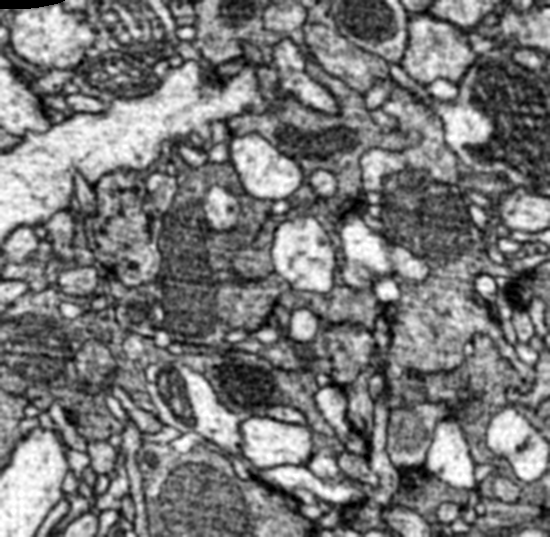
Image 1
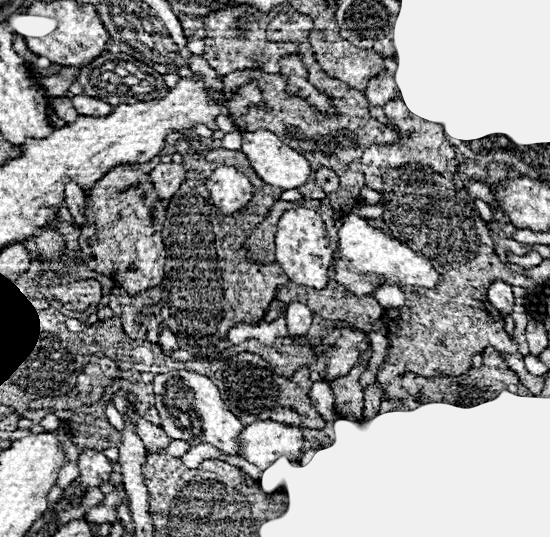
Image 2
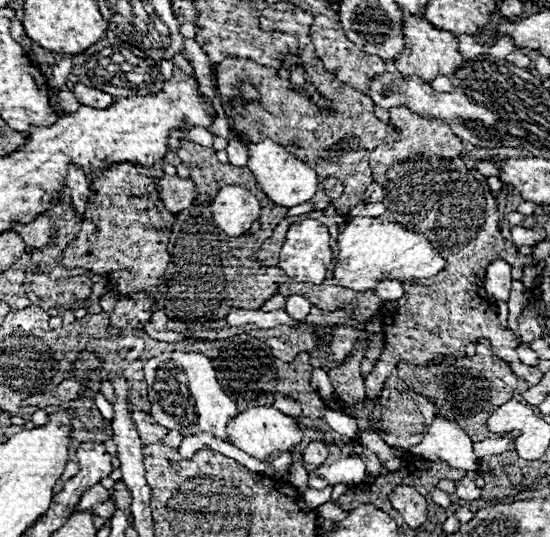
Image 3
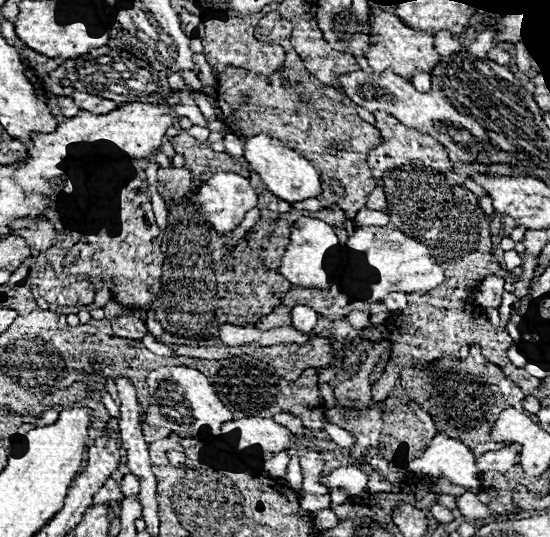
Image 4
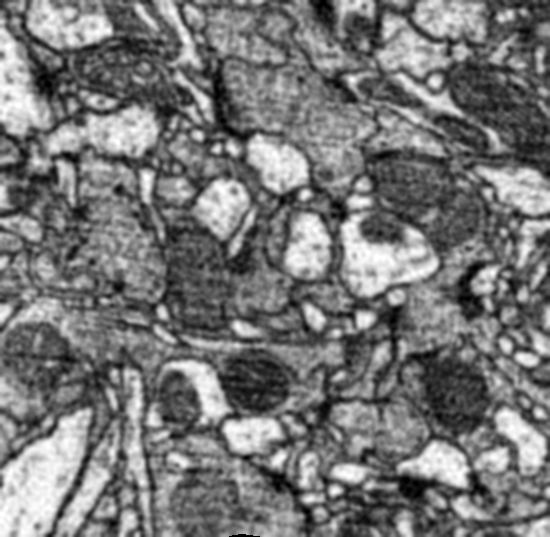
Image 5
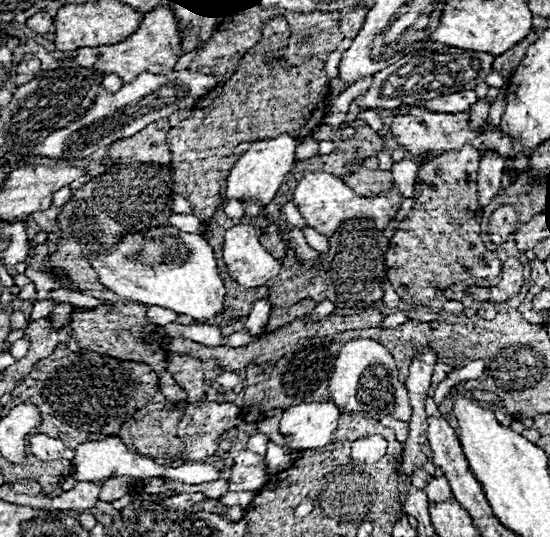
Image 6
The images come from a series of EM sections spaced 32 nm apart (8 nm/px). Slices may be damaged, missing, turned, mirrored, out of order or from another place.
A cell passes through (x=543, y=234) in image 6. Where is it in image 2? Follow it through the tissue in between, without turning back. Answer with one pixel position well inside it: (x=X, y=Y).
(x=48, y=245)

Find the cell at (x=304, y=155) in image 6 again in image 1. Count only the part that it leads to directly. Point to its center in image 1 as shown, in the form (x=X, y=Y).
(x=221, y=153)

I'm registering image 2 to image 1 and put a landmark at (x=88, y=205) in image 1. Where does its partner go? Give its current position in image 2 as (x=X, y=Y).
(x=82, y=218)

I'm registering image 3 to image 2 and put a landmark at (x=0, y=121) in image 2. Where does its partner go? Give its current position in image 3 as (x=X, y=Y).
(x=2, y=109)

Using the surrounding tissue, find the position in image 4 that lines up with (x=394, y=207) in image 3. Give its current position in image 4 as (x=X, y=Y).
(x=398, y=219)

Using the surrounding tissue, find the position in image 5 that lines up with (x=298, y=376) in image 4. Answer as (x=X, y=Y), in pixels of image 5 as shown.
(x=308, y=377)

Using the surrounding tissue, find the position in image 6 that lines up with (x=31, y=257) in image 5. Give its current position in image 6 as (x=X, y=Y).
(x=527, y=269)

